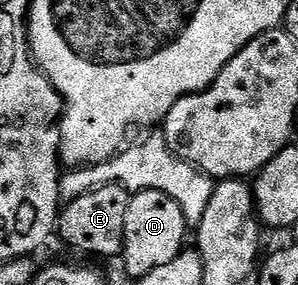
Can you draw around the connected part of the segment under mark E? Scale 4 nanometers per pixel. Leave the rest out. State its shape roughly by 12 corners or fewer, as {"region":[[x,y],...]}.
{"region":[[106,184],[66,201],[57,236],[118,257],[131,196]]}

